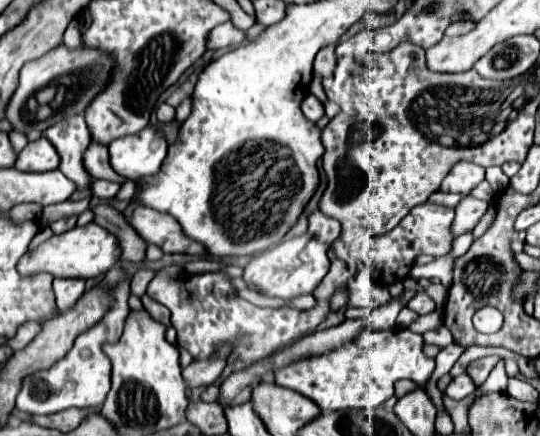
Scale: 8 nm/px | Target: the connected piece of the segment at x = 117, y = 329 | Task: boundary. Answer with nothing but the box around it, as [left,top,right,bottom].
[17,279,129,415]

